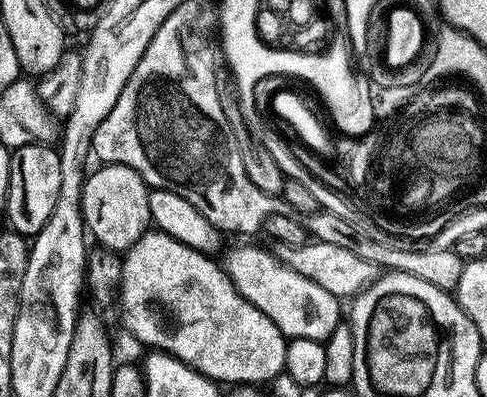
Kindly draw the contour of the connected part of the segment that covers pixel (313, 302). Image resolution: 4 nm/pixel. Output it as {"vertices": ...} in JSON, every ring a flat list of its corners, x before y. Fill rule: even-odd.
{"vertices":[[239,246,225,261,227,275,231,283,253,304,261,308,277,328,281,328,284,338,304,338,326,342,328,336,341,324,339,318,340,299,335,298,321,284,313,284,301,272,293,272,280,258,275,257,270,249,262,250,259,246]]}

